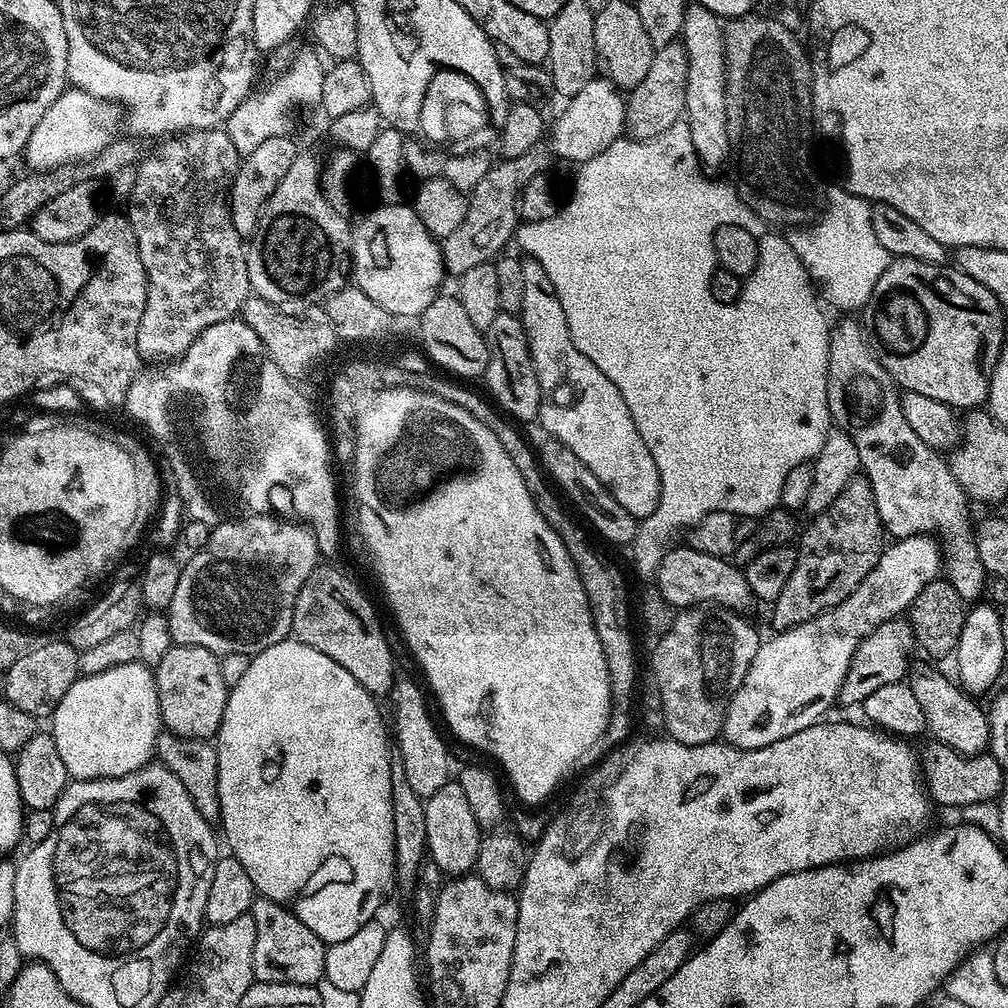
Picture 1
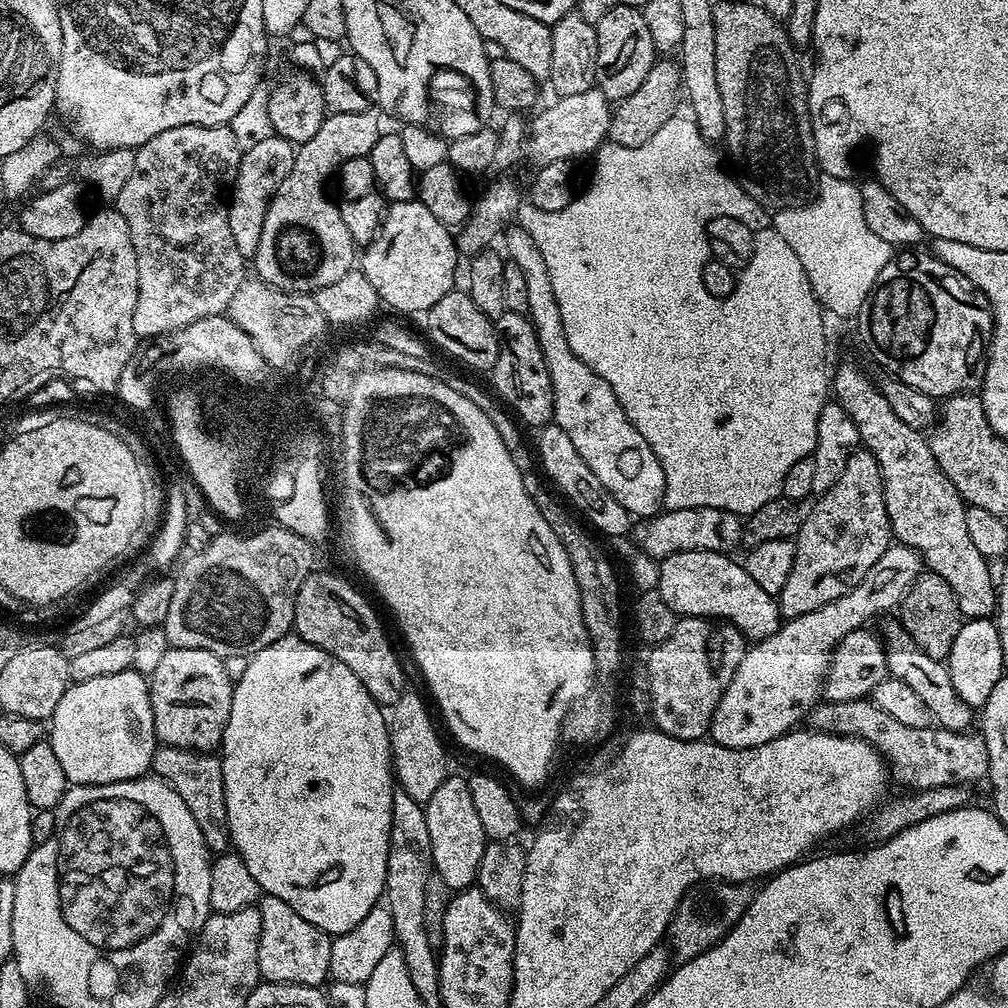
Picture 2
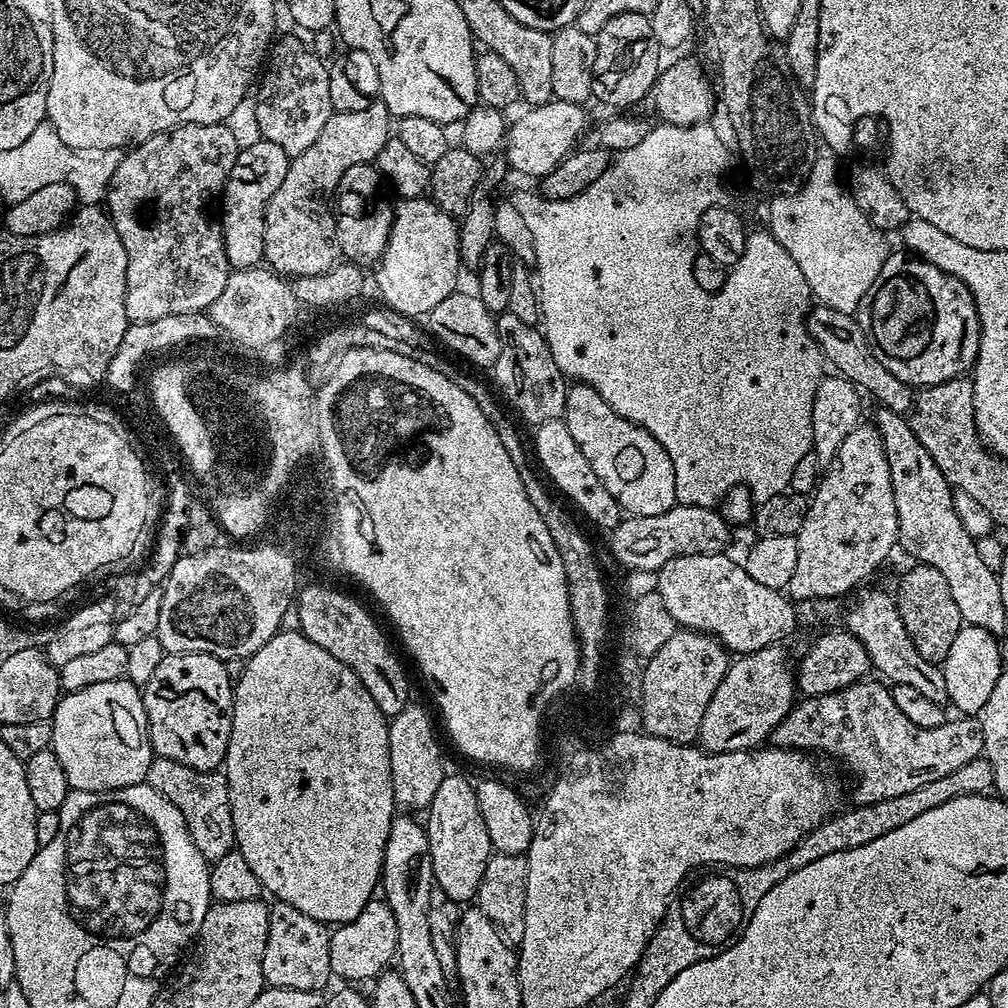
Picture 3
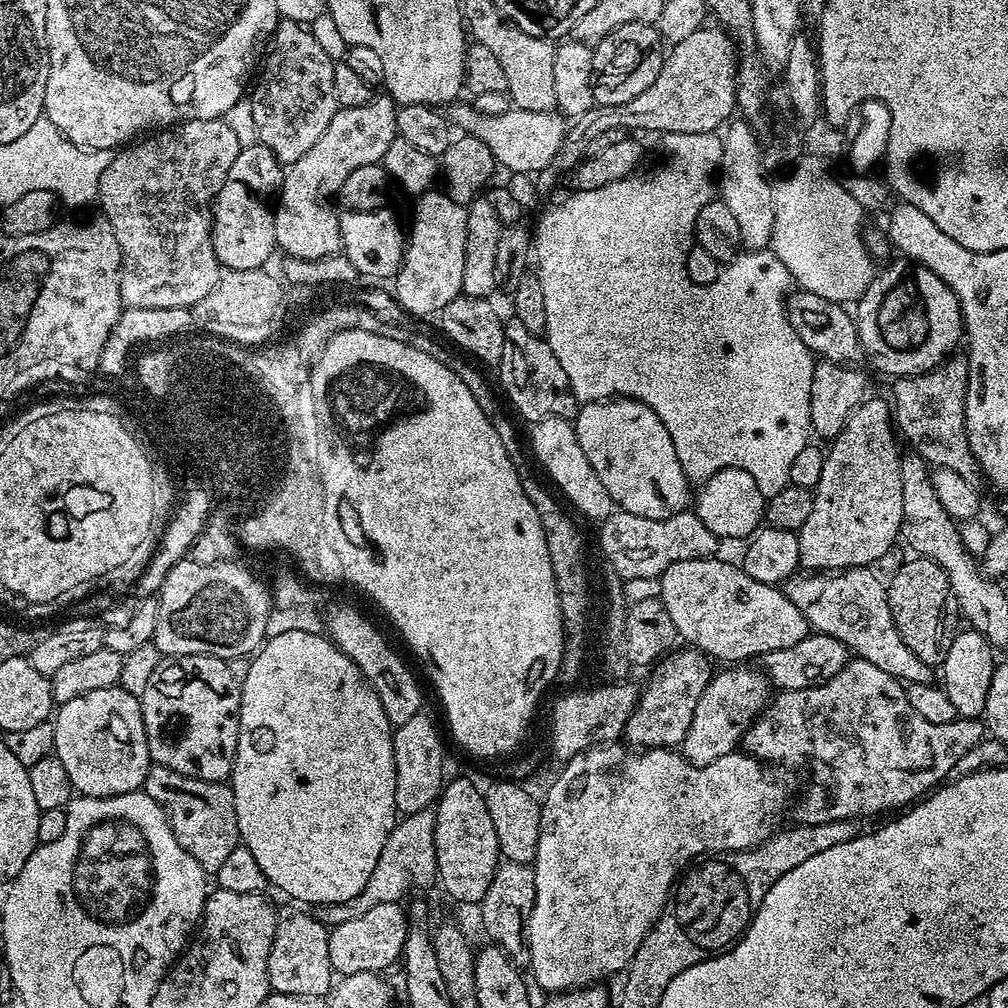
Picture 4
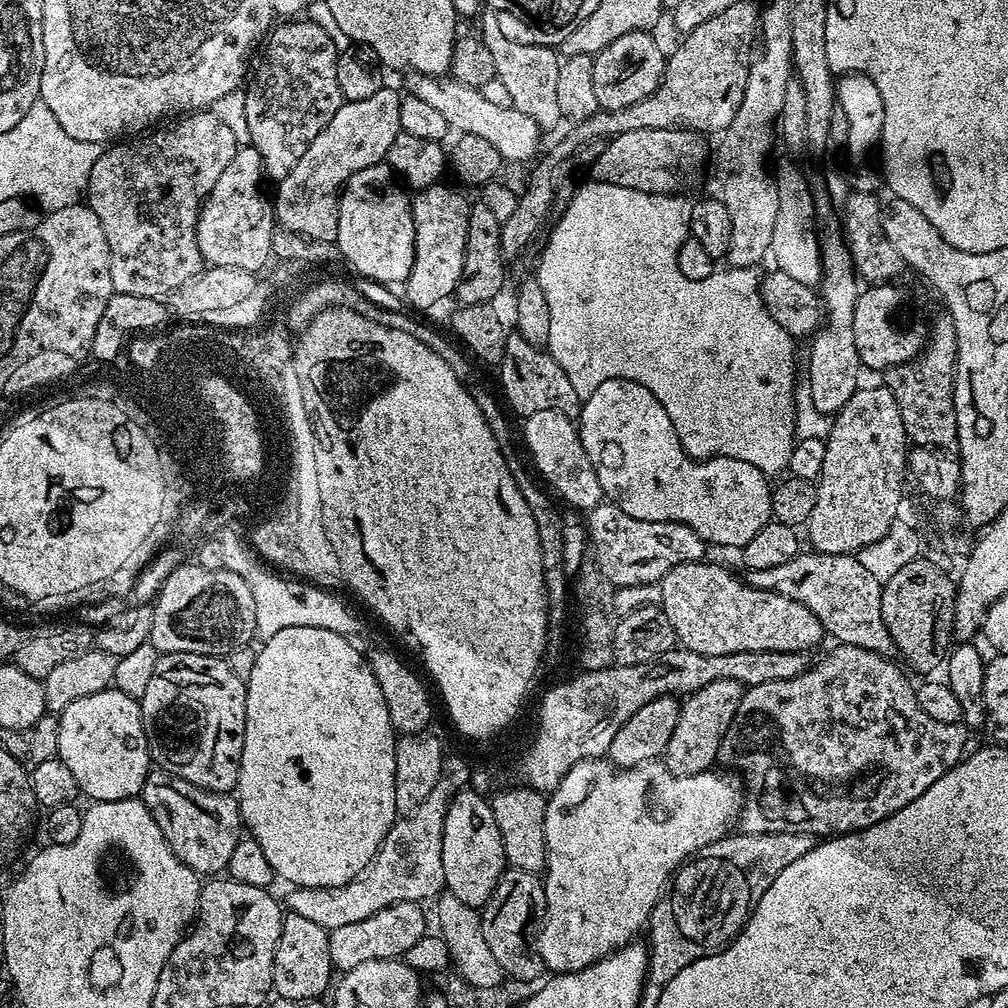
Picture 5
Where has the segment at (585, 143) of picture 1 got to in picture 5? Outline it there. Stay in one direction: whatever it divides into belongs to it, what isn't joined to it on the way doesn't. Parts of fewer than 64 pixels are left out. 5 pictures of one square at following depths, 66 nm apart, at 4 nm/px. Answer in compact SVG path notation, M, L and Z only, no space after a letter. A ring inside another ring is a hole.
M412 74L407 78L409 79L407 91L411 95L423 98L429 106L435 106L445 116L453 133L478 134L478 138L486 138L486 142L490 142L490 146L498 150L501 161L528 159L531 161L541 151L542 130L532 118L526 118L522 110L512 106L498 106L495 102L482 98L480 89L471 88L444 76Z

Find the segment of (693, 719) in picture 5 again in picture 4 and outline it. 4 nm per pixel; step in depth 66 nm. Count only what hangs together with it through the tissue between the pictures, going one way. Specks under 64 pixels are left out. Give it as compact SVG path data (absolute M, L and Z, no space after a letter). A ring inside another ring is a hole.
M748 666L725 668L728 668L725 672L717 671L706 690L702 690L702 698L698 698L698 706L694 706L694 720L682 741L684 759L699 768L737 751L748 728L770 699L769 681L759 671L751 672Z

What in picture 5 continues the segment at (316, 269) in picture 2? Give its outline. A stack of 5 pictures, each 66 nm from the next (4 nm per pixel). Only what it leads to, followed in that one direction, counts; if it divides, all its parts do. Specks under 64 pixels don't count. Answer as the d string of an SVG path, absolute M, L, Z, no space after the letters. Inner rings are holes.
M385 86L378 90L370 98L362 98L362 102L345 100L341 104L338 114L326 122L322 134L306 146L306 154L302 154L301 160L275 185L276 200L274 196L274 220L283 231L293 232L307 240L331 240L335 241L338 234L338 210L340 209L340 193L345 182L358 170L366 170L366 166L374 166L381 163L387 157L390 145L394 138L398 138L401 132L398 122L398 106L401 93L395 92L391 86Z

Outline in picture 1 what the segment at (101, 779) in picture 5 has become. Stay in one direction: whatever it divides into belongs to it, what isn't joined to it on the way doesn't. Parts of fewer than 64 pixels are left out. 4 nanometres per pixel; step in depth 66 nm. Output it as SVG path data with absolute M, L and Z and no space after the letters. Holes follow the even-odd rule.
M137 662L126 666L114 666L114 670L102 670L102 674L81 675L74 682L74 686L70 686L70 690L66 690L62 702L58 702L58 706L51 714L50 723L52 723L50 731L54 738L54 746L58 746L58 754L62 754L62 762L66 762L66 770L72 780L117 780L122 778L126 774L144 767L153 759L156 751L156 740L162 731L158 690L156 689L156 673L149 665Z

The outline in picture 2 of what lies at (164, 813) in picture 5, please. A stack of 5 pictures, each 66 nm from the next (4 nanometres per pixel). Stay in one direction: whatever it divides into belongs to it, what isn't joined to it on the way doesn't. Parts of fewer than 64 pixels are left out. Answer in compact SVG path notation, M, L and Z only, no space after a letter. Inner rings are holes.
M160 746L152 756L150 772L160 780L165 780L174 790L178 790L190 814L194 814L194 822L198 822L198 830L202 830L202 838L206 838L209 849L216 854L229 851L226 794L219 755Z

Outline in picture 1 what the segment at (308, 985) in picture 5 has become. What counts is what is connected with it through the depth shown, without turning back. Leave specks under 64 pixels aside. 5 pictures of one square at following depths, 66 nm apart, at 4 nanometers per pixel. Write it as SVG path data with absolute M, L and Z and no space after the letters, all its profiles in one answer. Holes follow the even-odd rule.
M257 895L252 903L254 918L254 974L262 984L311 984L316 986L325 979L327 947L310 926L270 898Z

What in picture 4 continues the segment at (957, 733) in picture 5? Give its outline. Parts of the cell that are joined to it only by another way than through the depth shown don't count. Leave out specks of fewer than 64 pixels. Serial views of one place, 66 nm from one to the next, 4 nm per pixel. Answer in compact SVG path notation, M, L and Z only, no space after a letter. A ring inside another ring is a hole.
M852 658L849 659L848 665L845 668L838 670L838 674L834 674L834 678L821 680L819 684L814 685L812 688L807 688L806 690L786 690L785 692L777 691L769 699L764 711L757 716L756 721L748 728L748 732L744 735L742 741L742 748L747 755L755 757L765 765L785 764L788 768L805 768L808 771L808 780L812 784L805 786L804 797L796 804L797 817L795 819L799 823L817 824L818 822L834 822L835 820L863 821L865 819L864 816L876 816L879 812L890 811L891 808L896 808L895 810L903 809L905 806L919 801L925 794L931 793L937 785L947 781L957 771L957 769L955 770L956 763L979 742L980 735L983 737L985 732L986 729L979 719L957 718L945 724L926 722L926 718L922 718L914 710L914 706L910 706L908 693L901 681L896 680L890 674L886 674L886 670L878 670L878 666L873 666L871 662Z

